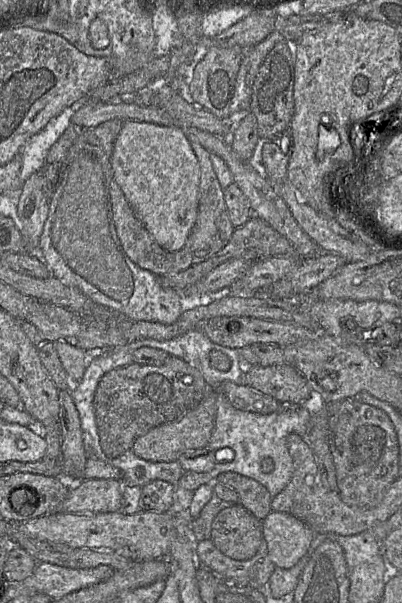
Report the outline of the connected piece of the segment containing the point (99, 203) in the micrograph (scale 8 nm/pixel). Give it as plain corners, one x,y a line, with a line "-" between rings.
113,119
101,123
96,127
91,127
83,130
79,134
78,138
75,140
73,145
70,147
65,157
62,159
60,175
57,177
56,180
56,188
54,189
54,192
52,193
51,199
49,201
48,215
44,223
43,231
40,237
38,245
38,254
40,253
41,259
45,262
45,264
49,268
52,276
59,279
63,284
80,290
93,302
114,309
124,314
127,318
134,321
136,320
153,321
163,324
171,324
174,323
180,317
180,315
185,309
185,300
182,296
182,293
179,290
173,288
163,287
158,279
158,276
156,276
155,274
153,274
148,270
139,267
129,259
119,241
119,238
116,233
116,228
112,219
111,204
108,193
108,184
113,179
113,172
111,168
110,159
114,147
114,142
121,130
123,121
126,120

